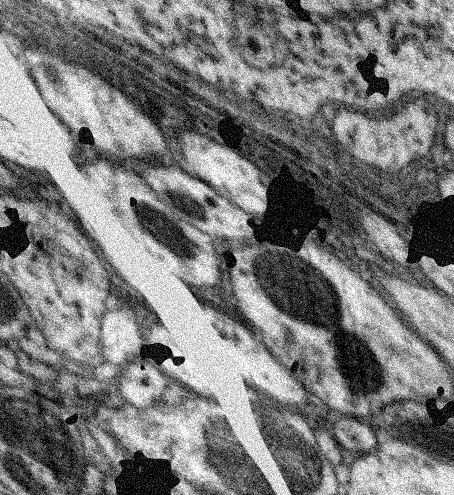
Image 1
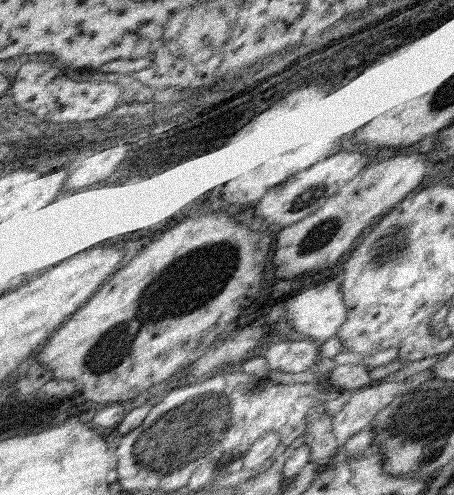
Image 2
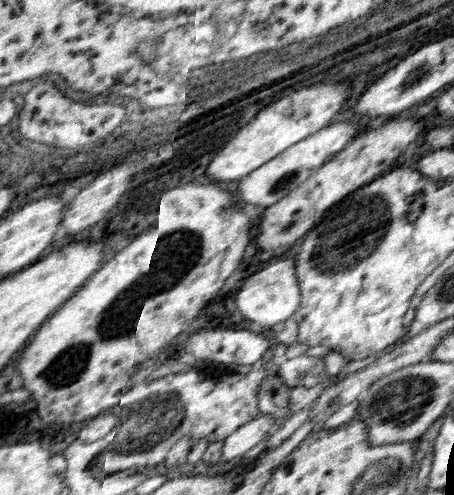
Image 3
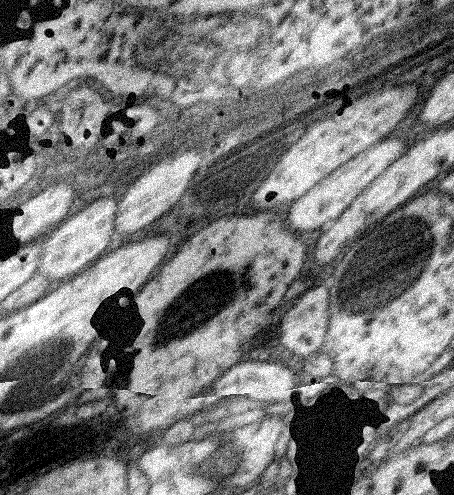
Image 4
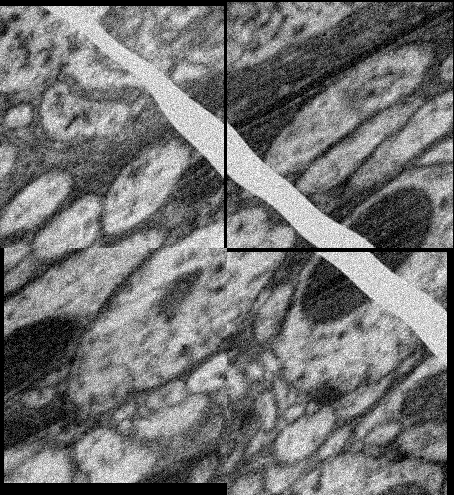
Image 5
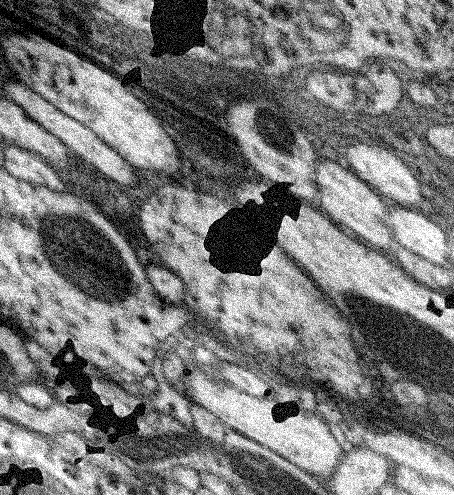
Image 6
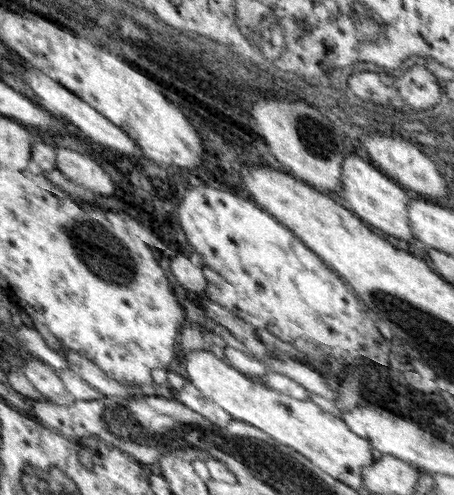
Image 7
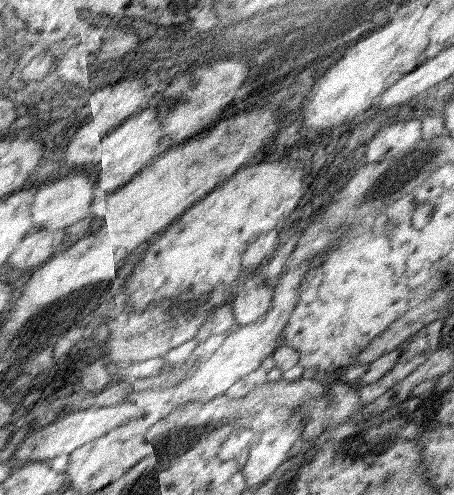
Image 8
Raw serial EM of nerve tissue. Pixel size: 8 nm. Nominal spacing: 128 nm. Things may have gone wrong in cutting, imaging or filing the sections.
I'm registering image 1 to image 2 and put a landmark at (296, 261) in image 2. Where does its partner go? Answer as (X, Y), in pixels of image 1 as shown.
(185, 261)

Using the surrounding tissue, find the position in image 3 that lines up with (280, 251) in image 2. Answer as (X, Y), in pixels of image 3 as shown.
(244, 240)

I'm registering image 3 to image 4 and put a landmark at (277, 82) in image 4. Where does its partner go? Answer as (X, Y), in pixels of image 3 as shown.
(253, 48)

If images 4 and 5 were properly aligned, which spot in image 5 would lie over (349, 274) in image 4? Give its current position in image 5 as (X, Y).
(318, 277)

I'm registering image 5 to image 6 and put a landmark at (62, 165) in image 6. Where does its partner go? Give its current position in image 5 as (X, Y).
(402, 150)

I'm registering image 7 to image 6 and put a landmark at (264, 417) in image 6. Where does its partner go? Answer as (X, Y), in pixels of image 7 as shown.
(280, 413)

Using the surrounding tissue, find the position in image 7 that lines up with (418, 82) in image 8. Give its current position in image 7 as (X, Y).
(66, 104)

